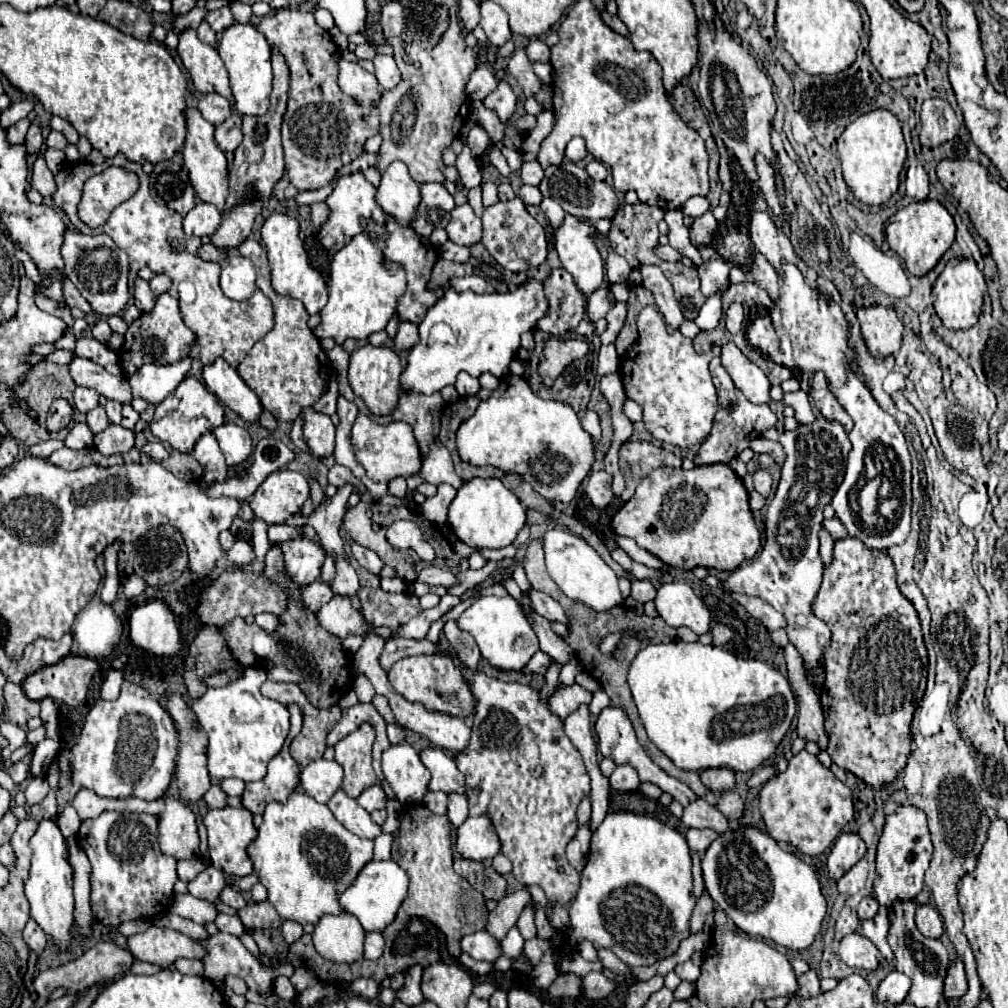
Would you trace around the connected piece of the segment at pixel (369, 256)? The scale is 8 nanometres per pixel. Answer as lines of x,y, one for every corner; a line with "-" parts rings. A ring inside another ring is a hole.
357,234
341,250
335,252
329,268
329,302
321,310
321,324
315,328
317,338
333,338
343,344
347,338
365,340
373,332
385,330
393,318
397,300
405,292
405,274
401,266
387,268
383,250
365,234

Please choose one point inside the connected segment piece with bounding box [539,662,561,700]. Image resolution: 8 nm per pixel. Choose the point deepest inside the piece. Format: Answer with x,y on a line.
552,674

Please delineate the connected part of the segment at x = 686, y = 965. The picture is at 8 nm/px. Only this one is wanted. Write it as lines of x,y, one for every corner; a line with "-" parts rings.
691,960
689,962
683,962
683,964
677,964
673,968
673,972
681,978
681,980
689,980
689,982
695,982
699,976
701,976
701,968
695,966

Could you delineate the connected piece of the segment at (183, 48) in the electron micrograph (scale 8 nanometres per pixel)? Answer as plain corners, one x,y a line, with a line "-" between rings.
193,28
179,34
177,52
179,52
179,58
181,58
183,66
187,68
195,88
201,94
217,92
217,94
225,96
233,108
235,100
231,94
229,76
227,76
227,70
225,70
225,64
223,64
219,52
215,48
211,48
209,44
203,44
195,36

